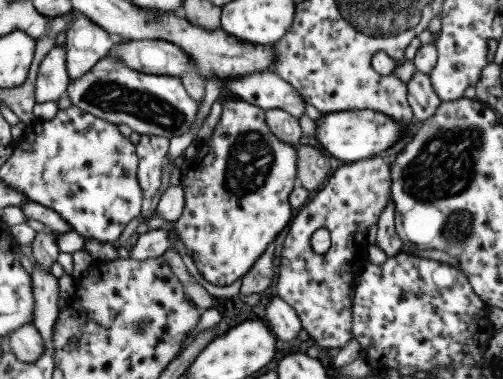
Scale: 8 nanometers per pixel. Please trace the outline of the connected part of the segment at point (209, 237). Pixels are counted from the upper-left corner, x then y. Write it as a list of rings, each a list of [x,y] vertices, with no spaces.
[[[243,99],[227,100],[223,105],[223,114],[213,134],[207,138],[207,140],[200,142],[200,158],[196,159],[195,168],[187,170],[182,175],[180,186],[184,191],[184,209],[179,219],[174,221],[175,228],[181,238],[181,242],[185,245],[188,255],[191,256],[199,274],[203,276],[203,280],[207,280],[209,284],[213,286],[229,286],[233,284],[239,278],[243,278],[244,274],[250,270],[250,268],[257,262],[257,259],[266,251],[266,248],[275,241],[277,235],[287,226],[288,222],[292,222],[295,209],[291,206],[289,198],[295,186],[297,186],[297,167],[296,159],[298,158],[296,153],[296,147],[294,144],[282,141],[277,138],[269,126],[266,124],[265,110],[259,106],[254,106],[249,102],[245,102]]]

